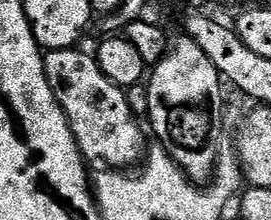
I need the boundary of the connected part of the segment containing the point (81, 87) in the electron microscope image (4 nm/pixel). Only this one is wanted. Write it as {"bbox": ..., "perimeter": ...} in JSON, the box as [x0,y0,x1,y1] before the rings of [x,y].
{"bbox":[44,48,146,170],"perimeter":[[[76,48],[44,52],[44,69],[50,90],[58,98],[85,161],[105,160],[112,170],[132,170],[146,155],[141,121],[130,110],[128,93],[100,73],[95,55]]]}

